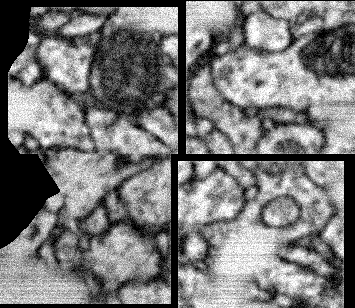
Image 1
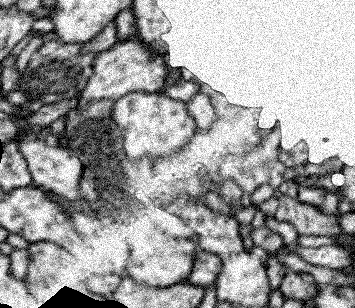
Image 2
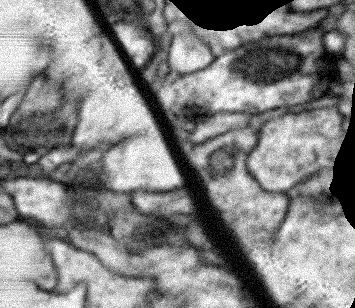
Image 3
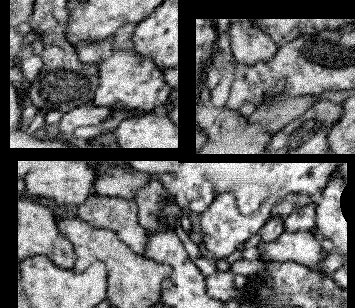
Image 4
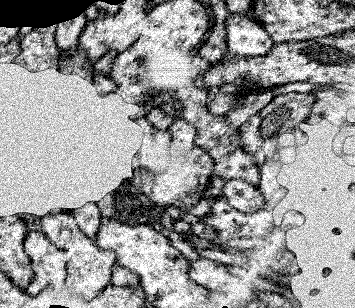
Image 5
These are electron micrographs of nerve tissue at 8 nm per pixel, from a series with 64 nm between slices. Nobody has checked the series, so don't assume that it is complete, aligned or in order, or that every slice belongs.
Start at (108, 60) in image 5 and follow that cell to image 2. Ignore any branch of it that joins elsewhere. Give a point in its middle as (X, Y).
(126, 23)

